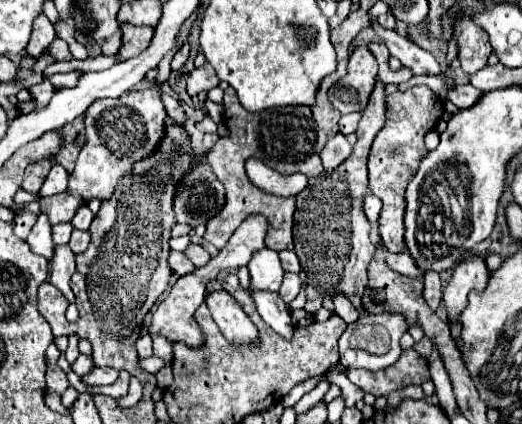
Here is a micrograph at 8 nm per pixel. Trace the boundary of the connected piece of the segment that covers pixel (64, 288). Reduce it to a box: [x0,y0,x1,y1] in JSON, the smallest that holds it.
[50,244,76,302]

